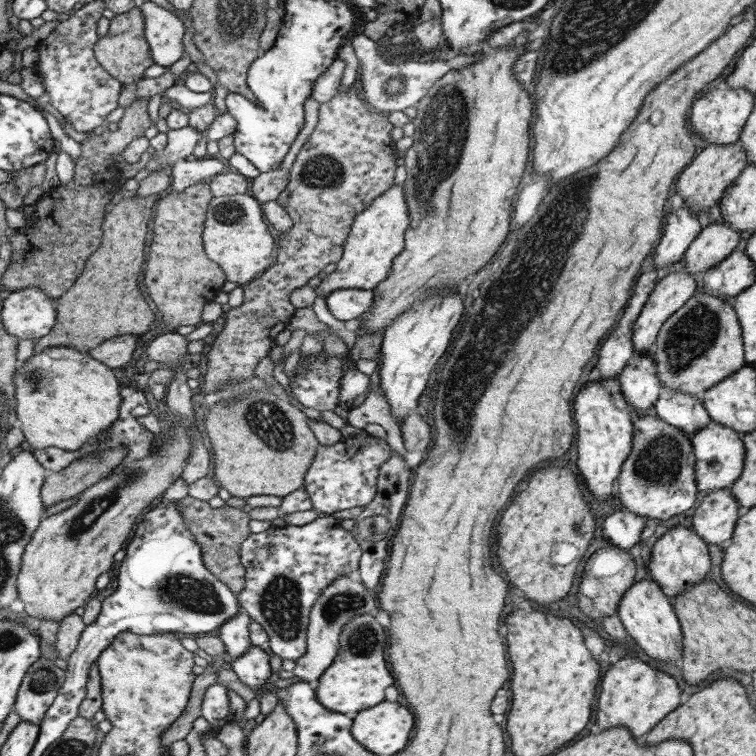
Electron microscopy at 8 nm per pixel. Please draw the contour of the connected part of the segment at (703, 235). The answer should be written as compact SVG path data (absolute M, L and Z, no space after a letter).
M709 223L699 231L684 253L684 272L695 275L715 267L737 246L740 234L728 224Z

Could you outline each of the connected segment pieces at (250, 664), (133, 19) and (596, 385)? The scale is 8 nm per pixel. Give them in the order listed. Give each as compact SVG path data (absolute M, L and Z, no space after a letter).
M251 645L244 655L231 661L230 669L237 678L244 682L250 689L256 688L265 682L270 675L269 657L263 647Z
M139 7L121 14L114 14L108 20L108 29L105 36L98 38L92 48L95 60L122 86L137 83L143 77L143 70L154 62L149 54L149 46L144 38L144 18Z
M594 376L580 389L573 400L575 420L575 446L577 474L588 488L593 500L601 502L610 496L613 480L618 477L621 465L629 454L632 441L633 408L625 402L619 388L619 376L595 379Z

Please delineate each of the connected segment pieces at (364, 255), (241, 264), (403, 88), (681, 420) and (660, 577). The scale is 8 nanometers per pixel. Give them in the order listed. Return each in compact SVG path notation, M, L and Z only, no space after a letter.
M402 184L391 185L354 216L347 239L343 242L342 256L337 260L335 270L315 287L316 294L325 298L331 291L347 288L372 290L380 284L387 277L392 260L403 249L404 232L409 221Z
M249 192L213 197L207 205L202 246L209 260L223 272L227 282L241 287L261 275L273 262L275 235L264 220L260 202Z
M362 34L351 39L351 45L354 55L361 63L357 79L362 99L373 110L385 114L415 106L416 102L425 96L438 78L441 78L447 71L460 69L465 63L462 55L456 55L449 60L434 58L432 60L408 60L401 63L391 63L384 59L379 43Z
M661 387L651 408L663 422L678 428L687 436L701 430L709 421L701 396Z
M681 525L660 529L648 544L650 578L660 586L661 592L668 597L669 604L674 603L674 597L679 592L683 592L691 584L697 584L698 580L702 580L705 574L709 572L707 545L695 532Z

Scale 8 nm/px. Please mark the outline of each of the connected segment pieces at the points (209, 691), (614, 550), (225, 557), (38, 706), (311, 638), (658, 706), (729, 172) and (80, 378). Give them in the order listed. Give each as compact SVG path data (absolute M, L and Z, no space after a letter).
M216 682L205 689L200 706L200 716L209 723L212 731L219 729L222 722L230 719L228 704L227 691L224 685Z
M607 545L597 549L587 558L578 584L577 606L589 620L602 620L616 614L616 608L625 591L634 583L635 566L629 550Z
M187 495L185 498L176 501L180 510L181 520L194 536L197 546L202 552L202 561L207 570L216 575L229 590L237 594L243 588L244 568L238 557L238 550L241 542L249 534L247 527L248 514L234 507L223 505L219 508L211 508L207 502L191 498Z
M39 657L29 665L16 692L13 710L21 721L39 726L44 712L53 702L57 690L64 681L63 669L53 665L51 658Z
M349 575L335 577L325 587L311 605L306 626L306 651L294 663L293 676L314 685L321 673L327 668L339 648L338 636L342 626L354 616L360 614L377 614L375 602L376 590L369 590L363 583L349 579Z
M627 654L612 656L612 664L609 670L603 674L595 704L595 714L599 730L611 728L615 724L625 724L629 734L633 738L641 739L645 732L651 731L665 714L669 714L679 704L679 693L677 683L669 675L662 671L652 669L635 657Z
M738 140L733 144L707 144L677 175L674 187L676 194L681 197L681 200L684 200L685 206L694 214L708 210L711 206L715 206L715 203L724 194L725 188L747 165L745 157L744 148L741 148Z
M49 347L40 350L38 353L33 353L18 370L13 374L14 385L14 412L16 413L16 425L20 427L24 434L24 444L29 448L45 448L46 446L55 446L55 448L61 448L64 450L77 450L85 444L85 442L92 442L96 439L97 435L100 435L103 431L108 429L108 426L116 420L118 415L118 408L120 407L120 389L121 384L111 372L108 366L105 366L102 362L91 358L91 355L87 352L81 353L73 347Z

